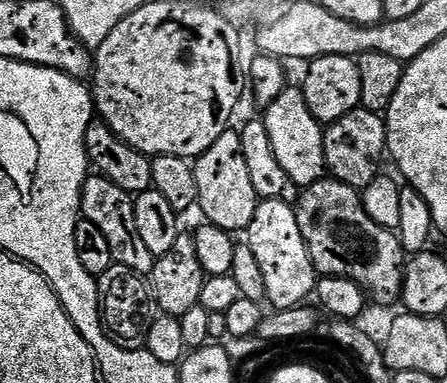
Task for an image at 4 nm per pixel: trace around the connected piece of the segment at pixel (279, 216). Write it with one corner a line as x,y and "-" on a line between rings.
266,199
257,202
254,221
250,221
246,241
254,249
254,258
262,268
262,281
266,281
267,302
277,311
301,306
307,295
316,290
318,272
312,263
302,229
298,229
296,208
286,201

